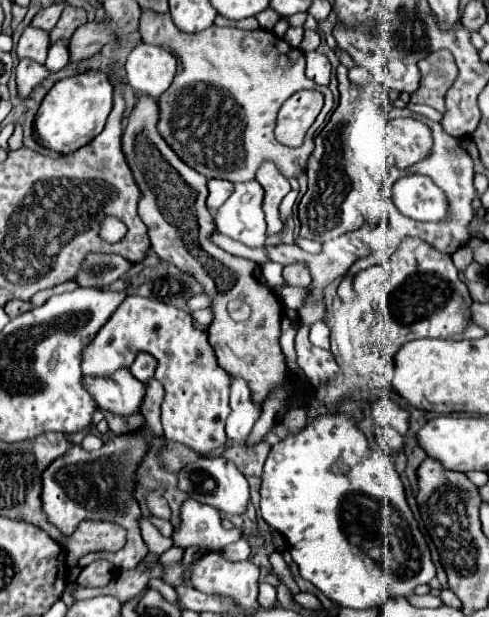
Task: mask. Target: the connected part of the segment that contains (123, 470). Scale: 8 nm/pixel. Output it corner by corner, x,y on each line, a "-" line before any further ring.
152,379
146,383
146,395
140,405
140,413
144,417
144,425
126,435
114,435
108,439
98,451
86,451
80,445
74,445
70,451
66,451
62,457
58,457
42,475
42,501
44,511
48,519
64,533
70,535
80,521
92,519
92,521
110,521
116,525
122,525
128,531
126,545
116,553
88,553
84,555
78,565
86,567
92,561
106,559
118,569
134,569
136,563
140,563
150,551
142,539
140,533
140,519
142,511
138,501
134,499
134,487
136,487
136,471
142,465
150,443
164,437
162,425
160,425
160,403
162,403
164,389
162,385

